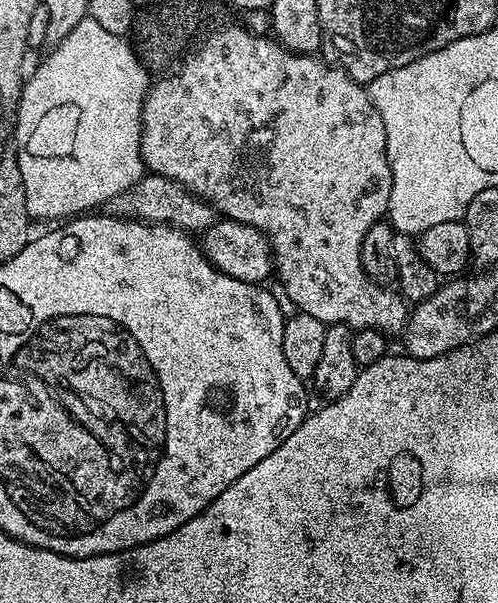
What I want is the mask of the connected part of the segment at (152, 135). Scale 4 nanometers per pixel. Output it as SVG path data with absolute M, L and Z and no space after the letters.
M225 26L199 42L184 55L183 61L176 67L177 75L174 78L158 77L161 79L158 82L156 79L149 87L141 117L141 158L144 159L146 167L154 174L167 176L183 184L195 196L208 202L218 215L243 224L251 224L251 228L259 228L259 232L265 234L269 239L269 246L273 249L275 278L281 281L280 289L290 297L300 313L315 316L315 320L329 326L348 326L354 332L377 330L386 336L404 335L411 313L410 303L406 302L396 289L372 282L367 272L363 272L361 259L363 236L367 236L369 229L388 215L393 183L383 116L379 116L368 89L336 64L320 62L320 57L312 54L295 54L272 37L264 38L261 34L252 34L241 26Z

